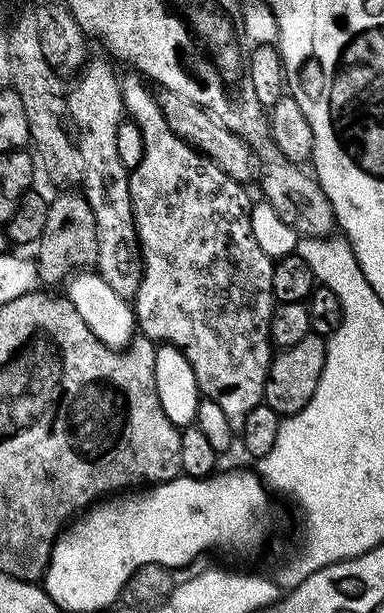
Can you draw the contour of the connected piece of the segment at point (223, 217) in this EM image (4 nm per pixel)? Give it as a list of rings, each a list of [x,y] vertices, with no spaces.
[[[126,72],[130,73],[122,73],[119,83],[123,107],[140,127],[144,139],[144,155],[140,163],[129,170],[135,238],[140,246],[142,267],[142,278],[132,298],[136,329],[150,341],[176,346],[186,356],[196,375],[199,394],[223,409],[228,427],[238,435],[252,407],[263,404],[264,383],[272,356],[270,320],[276,304],[272,291],[274,261],[260,251],[252,235],[252,200],[246,194],[247,186],[234,181],[205,153],[199,153],[193,145],[180,139],[180,135],[168,127],[157,96],[150,94],[151,86],[137,72]]]

